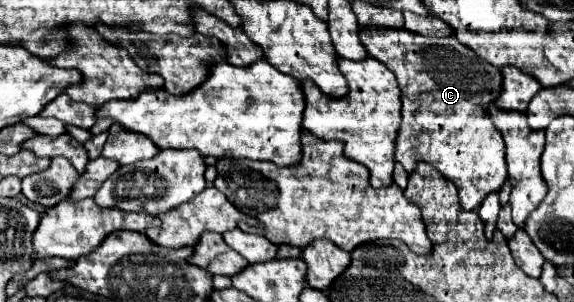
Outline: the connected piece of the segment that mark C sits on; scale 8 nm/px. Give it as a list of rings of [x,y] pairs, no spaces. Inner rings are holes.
[[[361,27],[359,39],[371,57],[395,73],[401,89],[403,109],[395,159],[407,173],[417,161],[431,163],[457,187],[463,209],[479,209],[483,199],[499,191],[507,179],[503,135],[485,111],[501,93],[499,69],[479,59],[453,35],[422,36],[407,29]]]

